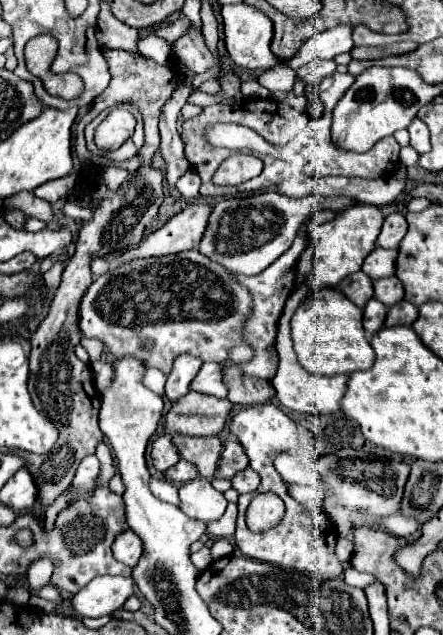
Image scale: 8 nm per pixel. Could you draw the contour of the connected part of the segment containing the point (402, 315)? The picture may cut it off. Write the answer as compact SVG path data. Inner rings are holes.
M401 301L395 303L395 307L389 307L387 319L385 319L385 327L395 327L395 325L411 325L417 319L419 311L415 305Z

